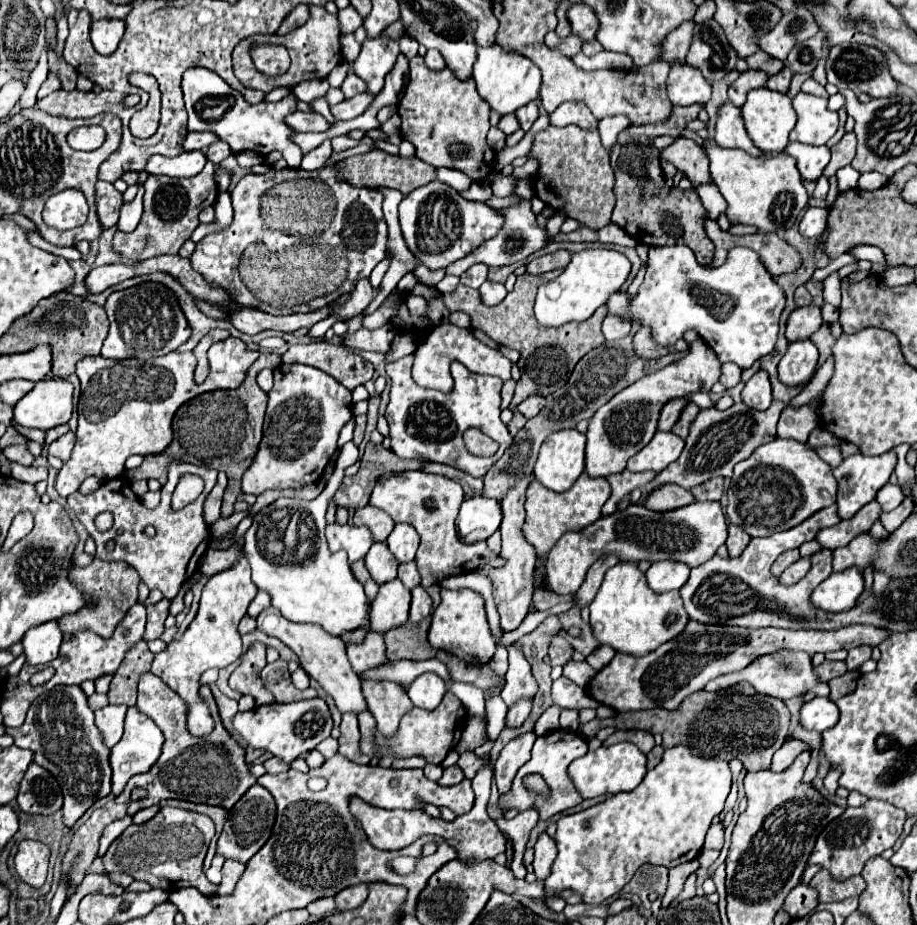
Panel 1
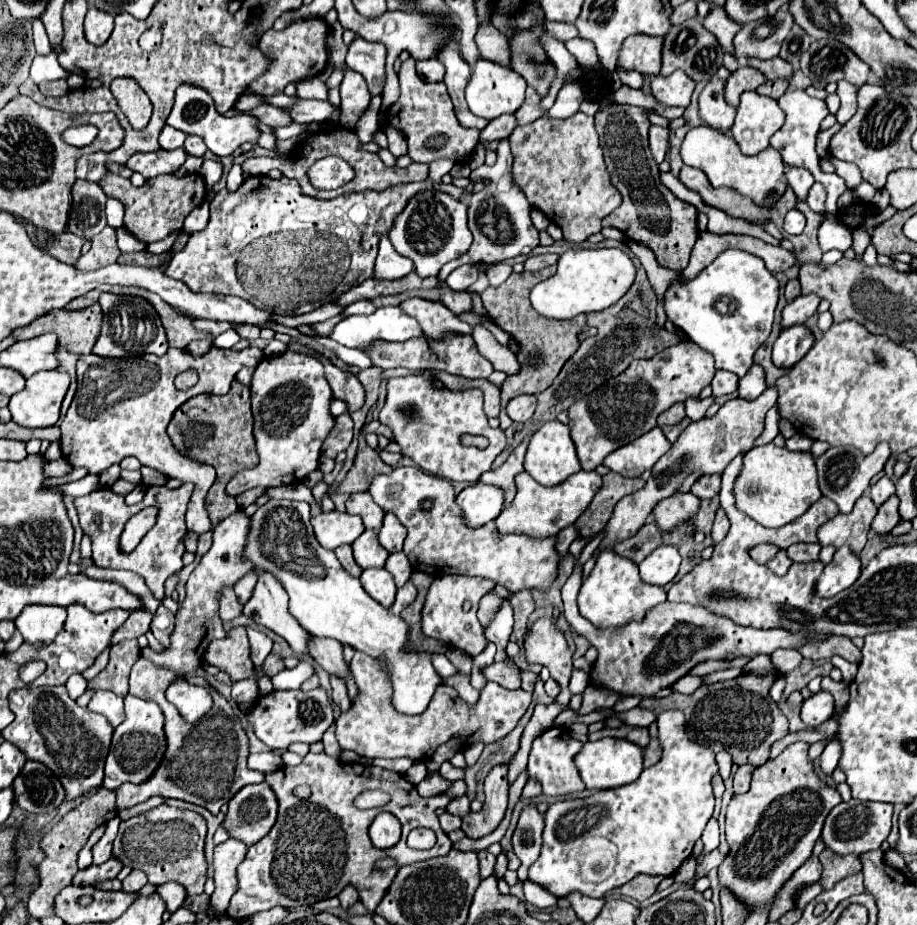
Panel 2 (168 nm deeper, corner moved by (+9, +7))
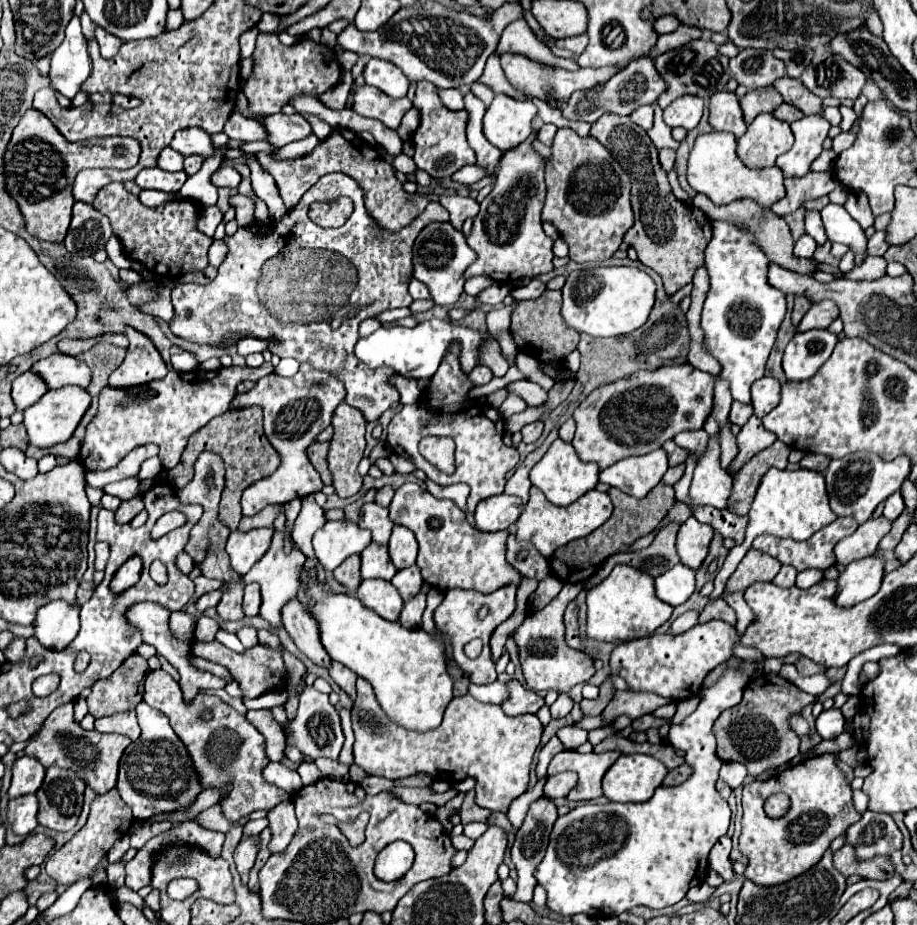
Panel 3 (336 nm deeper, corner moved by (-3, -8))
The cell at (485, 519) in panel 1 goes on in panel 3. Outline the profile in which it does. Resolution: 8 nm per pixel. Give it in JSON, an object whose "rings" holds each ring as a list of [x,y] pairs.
{"rings":[[[496,495],[482,499],[474,511],[474,525],[478,531],[494,533],[508,529],[520,515],[522,501],[518,497],[508,497],[508,495]]]}

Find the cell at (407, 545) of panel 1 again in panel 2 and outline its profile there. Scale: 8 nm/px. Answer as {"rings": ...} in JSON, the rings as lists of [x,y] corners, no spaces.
{"rings":[[[394,514],[384,516],[384,524],[380,528],[380,544],[392,554],[402,550],[402,542],[406,538],[406,528]]]}

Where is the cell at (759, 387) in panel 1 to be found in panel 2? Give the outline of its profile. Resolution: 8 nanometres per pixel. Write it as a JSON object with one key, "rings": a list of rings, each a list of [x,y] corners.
{"rings":[[[752,364],[752,368],[748,370],[748,374],[744,378],[740,378],[738,384],[738,396],[744,400],[754,400],[758,398],[764,390],[766,390],[766,380],[764,380],[764,368],[758,364]]]}

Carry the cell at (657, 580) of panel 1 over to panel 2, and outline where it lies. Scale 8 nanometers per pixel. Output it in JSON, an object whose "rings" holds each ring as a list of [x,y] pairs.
{"rings":[[[662,544],[656,548],[642,564],[640,564],[640,576],[644,582],[654,586],[666,586],[674,580],[680,566],[680,554],[678,548],[672,544]]]}

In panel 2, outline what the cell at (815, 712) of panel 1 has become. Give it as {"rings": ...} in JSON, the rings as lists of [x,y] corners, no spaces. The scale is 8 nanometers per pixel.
{"rings":[[[820,690],[818,694],[812,694],[808,700],[802,702],[800,718],[810,728],[816,728],[822,722],[830,720],[832,714],[834,714],[834,698],[824,690]]]}

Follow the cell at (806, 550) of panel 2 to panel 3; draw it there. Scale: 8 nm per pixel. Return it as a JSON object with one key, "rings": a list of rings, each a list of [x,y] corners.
{"rings":[[[804,569],[798,573],[798,579],[796,579],[796,587],[800,589],[808,589],[812,585],[816,585],[818,581],[824,579],[824,573],[820,569]]]}

